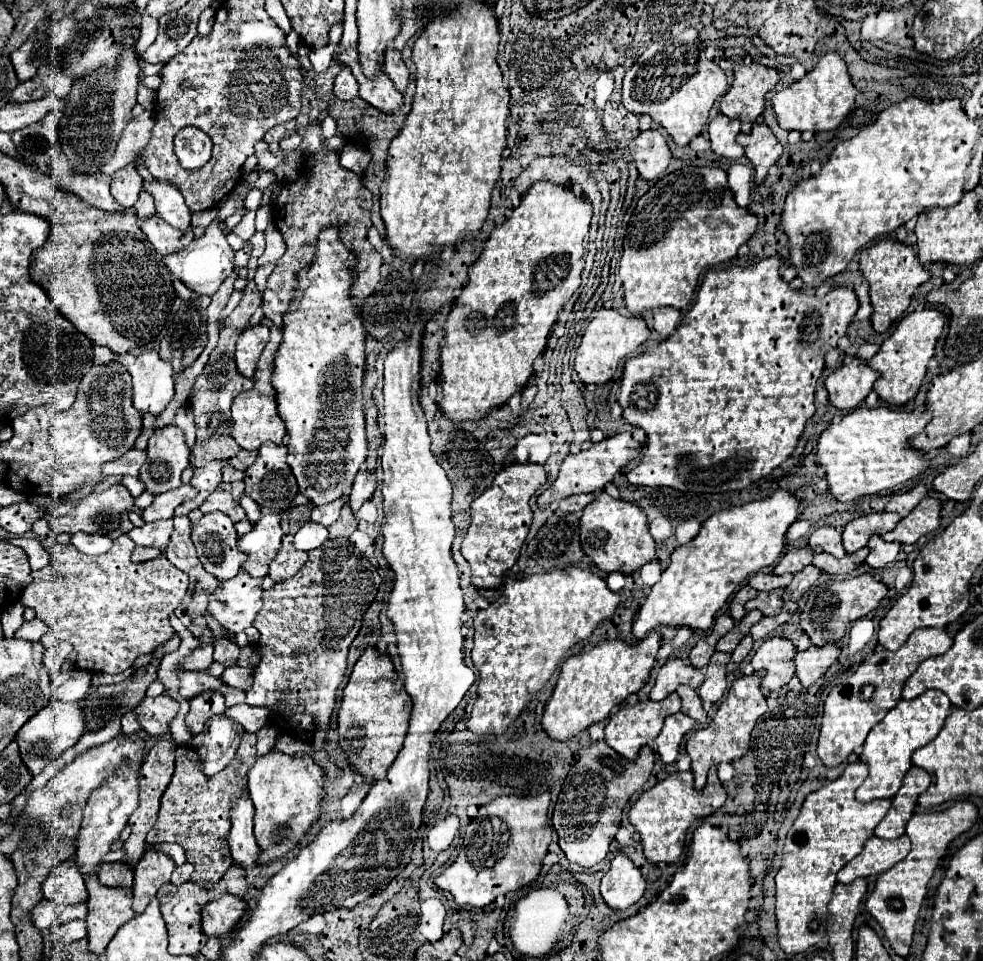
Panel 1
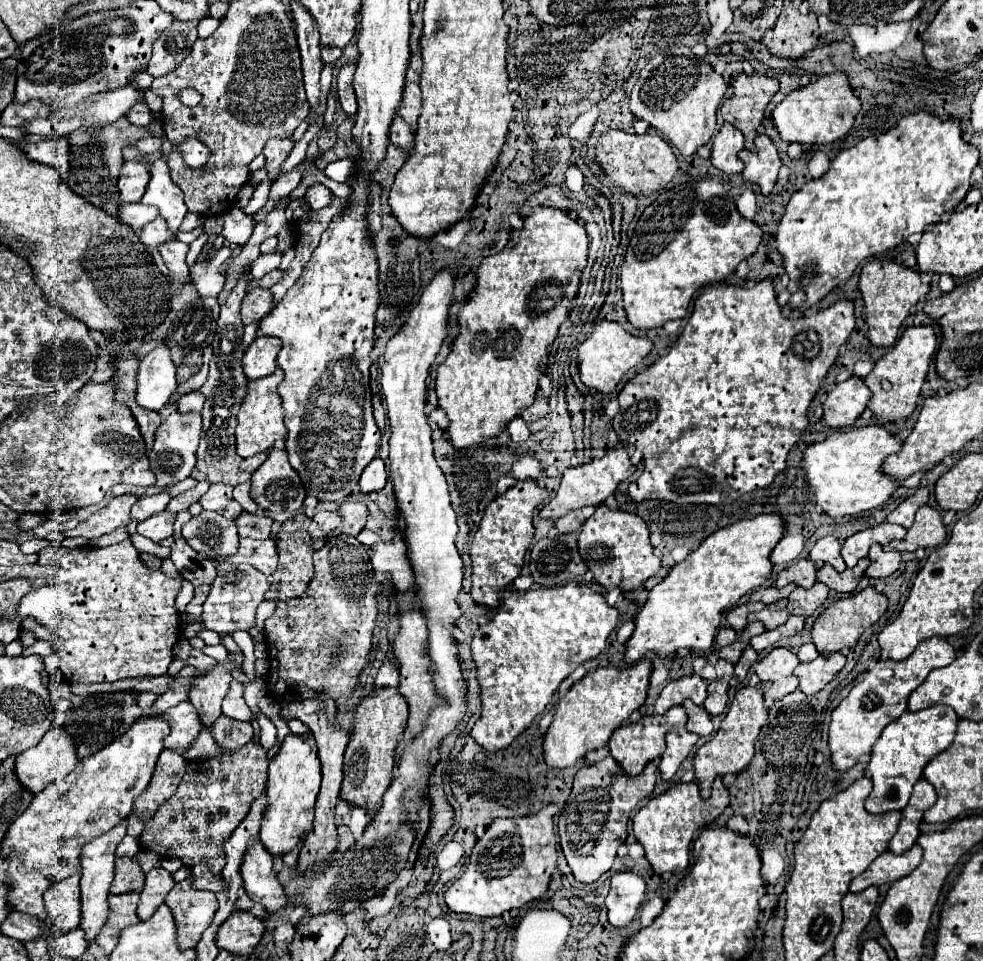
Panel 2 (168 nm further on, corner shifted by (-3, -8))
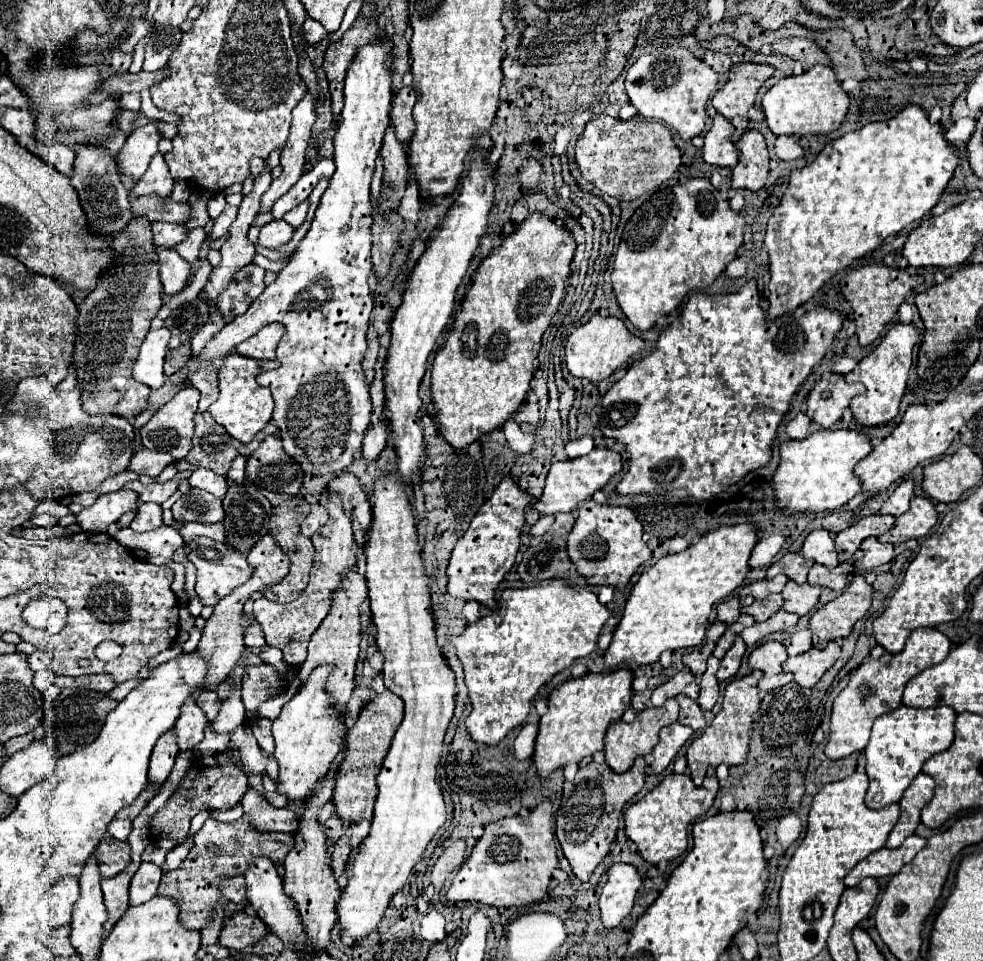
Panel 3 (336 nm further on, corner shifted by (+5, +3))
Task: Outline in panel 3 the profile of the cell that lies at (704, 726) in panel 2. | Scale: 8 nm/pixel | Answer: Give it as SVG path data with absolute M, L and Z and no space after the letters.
M685 694L677 696L675 700L677 700L677 702L679 702L679 706L681 706L679 722L681 722L681 724L685 724L685 726L691 726L695 732L703 730L703 728L705 728L705 716L703 716L701 706L699 706L695 700L687 698Z

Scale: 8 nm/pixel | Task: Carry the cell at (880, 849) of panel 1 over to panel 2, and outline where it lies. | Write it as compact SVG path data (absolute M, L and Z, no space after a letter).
M917 843L909 851L905 851L903 855L895 855L891 851L885 851L867 867L867 871L863 871L857 879L851 881L849 889L851 889L851 893L859 893L871 885L879 887L879 885L895 883L895 881L903 879L905 875L909 875L919 865L921 857L923 857L923 849Z

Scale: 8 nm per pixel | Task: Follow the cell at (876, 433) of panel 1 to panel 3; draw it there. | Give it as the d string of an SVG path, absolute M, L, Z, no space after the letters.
M817 430L803 440L783 442L781 462L773 476L779 506L791 514L841 508L861 492L861 478L853 474L853 468L871 450L869 436L859 430Z

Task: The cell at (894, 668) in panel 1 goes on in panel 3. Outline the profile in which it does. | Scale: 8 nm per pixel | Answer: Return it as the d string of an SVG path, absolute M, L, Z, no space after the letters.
M917 628L899 654L885 652L879 660L867 660L859 668L855 668L851 672L851 680L847 688L843 688L833 702L831 734L825 746L825 756L831 760L839 760L851 756L853 752L861 752L869 742L869 734L875 718L895 710L901 704L901 694L905 684L921 670L945 660L945 656L949 654L949 646L951 646L949 638L939 630Z

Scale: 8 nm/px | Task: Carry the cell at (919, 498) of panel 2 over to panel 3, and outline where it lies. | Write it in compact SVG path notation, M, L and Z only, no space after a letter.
M903 480L893 494L887 498L887 502L881 506L879 514L891 514L891 516L901 516L909 510L909 500L913 496L913 480Z

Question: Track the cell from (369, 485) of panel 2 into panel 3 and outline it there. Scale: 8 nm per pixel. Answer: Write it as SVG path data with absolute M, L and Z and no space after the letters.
M383 424L369 428L365 434L365 442L363 442L363 458L377 460L379 452L385 448L385 444L387 444L387 428Z

